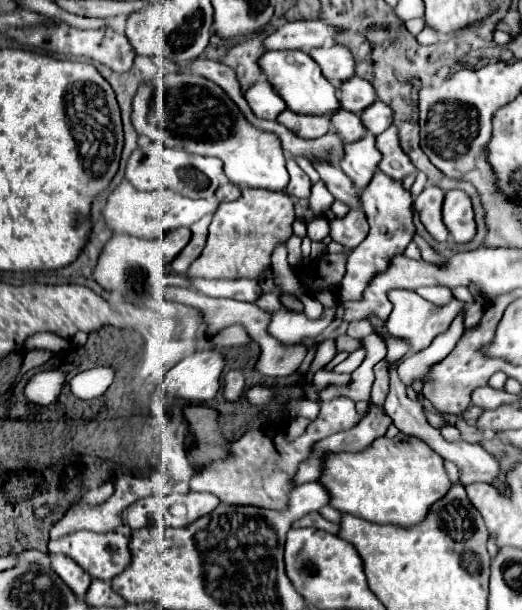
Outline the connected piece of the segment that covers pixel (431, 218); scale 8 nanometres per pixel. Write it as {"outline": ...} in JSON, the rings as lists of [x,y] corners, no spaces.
{"outline":[[[426,186],[422,194],[414,200],[416,212],[420,214],[420,222],[436,242],[448,242],[448,230],[442,222],[442,212],[440,212],[442,200],[444,200],[444,190],[438,186]]]}

